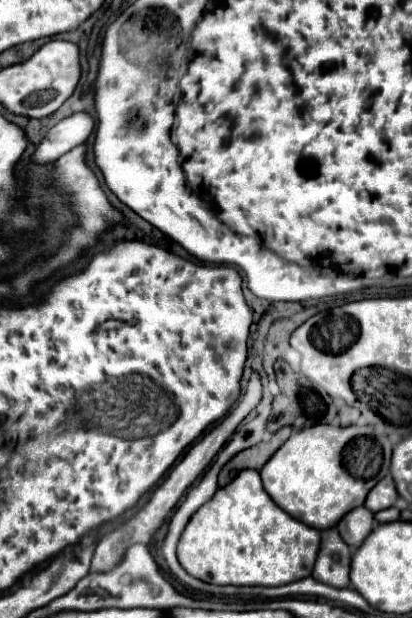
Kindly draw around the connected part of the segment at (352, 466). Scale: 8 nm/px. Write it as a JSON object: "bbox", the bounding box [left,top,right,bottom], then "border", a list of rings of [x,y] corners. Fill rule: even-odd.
{"bbox":[260,423,392,529],"border":[[[320,423],[294,433],[262,467],[260,477],[266,493],[274,499],[274,503],[282,507],[286,513],[290,513],[294,519],[314,529],[330,529],[336,527],[346,513],[364,505],[364,499],[370,493],[370,489],[390,473],[390,457],[392,457],[390,439],[384,433],[378,433],[374,427],[368,425],[334,427]]]}

